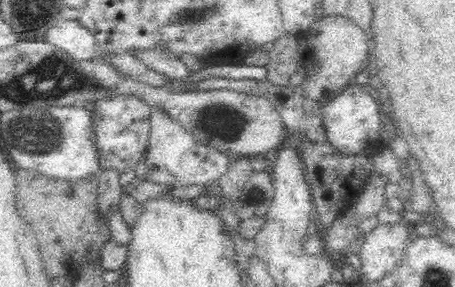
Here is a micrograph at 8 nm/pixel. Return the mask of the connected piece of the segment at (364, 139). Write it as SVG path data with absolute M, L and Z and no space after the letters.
M351 82L320 104L320 124L335 155L355 157L382 139L381 119L376 94L361 84Z

